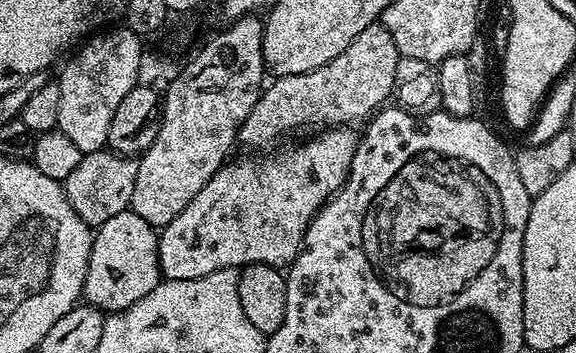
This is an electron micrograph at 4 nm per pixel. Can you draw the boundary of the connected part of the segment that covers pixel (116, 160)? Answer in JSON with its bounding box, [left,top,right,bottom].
[62,151,138,227]

